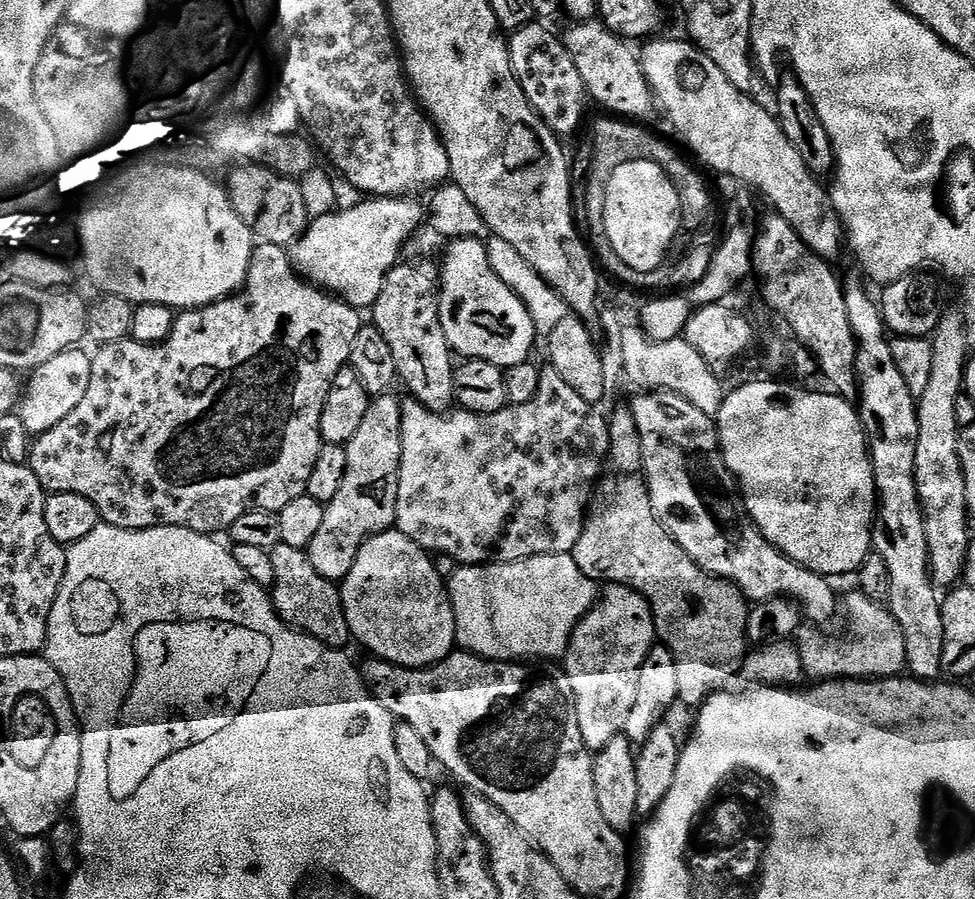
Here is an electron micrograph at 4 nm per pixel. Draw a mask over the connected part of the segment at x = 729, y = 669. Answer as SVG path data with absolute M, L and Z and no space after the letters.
M629 407L618 408L609 419L611 434L610 468L607 473L608 489L604 497L595 501L584 526L584 533L578 546L572 553L573 560L582 570L586 578L597 584L609 584L634 589L648 600L652 608L652 619L656 622L657 637L663 647L674 654L678 666L679 701L682 704L698 708L710 698L713 693L725 689L734 676L739 677L744 667L744 658L750 651L747 624L750 615L750 601L735 584L729 580L721 580L703 572L670 538L670 534L656 520L656 515L650 502L648 482L642 472L644 451L640 448L640 434L637 423Z

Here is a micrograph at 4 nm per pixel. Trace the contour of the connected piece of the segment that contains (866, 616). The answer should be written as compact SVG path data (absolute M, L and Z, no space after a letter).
M854 592L848 600L846 614L848 626L844 640L840 642L812 628L799 635L796 645L805 675L816 682L833 679L893 679L903 675L908 664L906 638L891 609L864 593Z

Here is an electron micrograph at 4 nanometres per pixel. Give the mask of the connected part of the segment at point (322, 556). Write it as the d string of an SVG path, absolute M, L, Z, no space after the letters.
M380 398L371 405L368 416L364 419L363 426L358 430L358 434L353 440L346 445L348 454L348 469L346 470L346 478L344 479L344 488L332 500L331 504L327 505L324 513L324 521L322 522L322 530L318 532L314 538L314 542L309 544L306 551L308 560L314 566L314 570L318 570L318 574L322 574L322 578L333 582L343 582L350 574L350 570L356 561L356 555L359 554L360 548L372 536L381 536L383 532L389 531L396 523L396 511L398 510L398 486L400 485L400 467L402 466L402 418L400 417L400 404L397 401L392 401L392 398Z

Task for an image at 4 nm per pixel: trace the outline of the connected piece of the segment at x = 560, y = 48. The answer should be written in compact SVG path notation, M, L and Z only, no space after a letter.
M552 40L536 48L528 56L528 73L523 73L524 93L532 108L544 119L545 124L561 138L572 136L580 128L590 105L589 92L582 74L575 65L575 58L559 40Z

